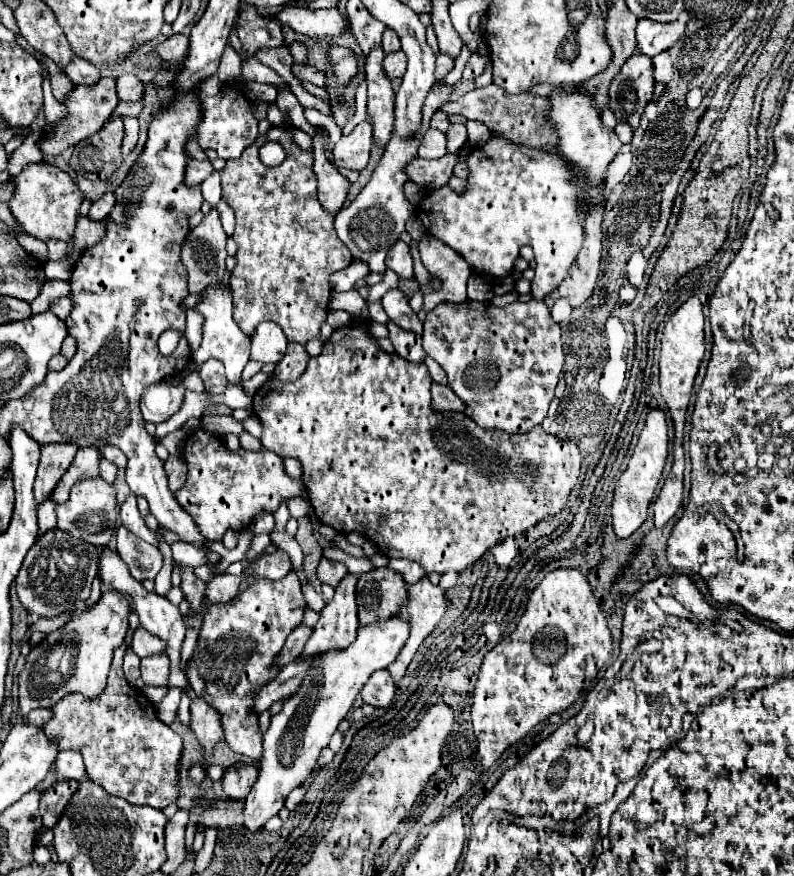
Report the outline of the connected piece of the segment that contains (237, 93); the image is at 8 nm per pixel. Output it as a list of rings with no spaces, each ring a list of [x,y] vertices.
[[[223,84],[219,94],[205,96],[199,94],[199,100],[203,102],[203,120],[197,126],[197,142],[201,148],[213,148],[217,154],[225,160],[239,158],[241,152],[253,144],[257,132],[257,120],[253,118],[253,112],[249,110],[249,98],[243,92],[243,84]]]

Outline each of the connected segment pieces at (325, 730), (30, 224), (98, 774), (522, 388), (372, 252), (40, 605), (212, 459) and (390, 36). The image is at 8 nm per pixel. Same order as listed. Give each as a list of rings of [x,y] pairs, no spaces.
[[[399,616],[361,626],[357,640],[347,650],[331,650],[319,656],[301,688],[283,704],[281,712],[271,716],[271,724],[263,736],[263,758],[259,762],[259,778],[245,798],[243,826],[249,832],[259,832],[263,824],[277,816],[285,806],[289,792],[301,786],[317,766],[319,752],[329,744],[331,734],[353,706],[363,684],[375,670],[387,668],[405,646],[409,638],[409,624]]]
[[[27,164],[19,176],[15,176],[17,192],[9,200],[9,208],[21,228],[41,240],[57,238],[67,240],[77,224],[77,210],[83,202],[83,192],[71,180],[71,176],[49,164]]]
[[[123,642],[119,648],[115,648],[109,682],[101,696],[97,696],[95,700],[89,700],[79,694],[63,696],[51,708],[53,718],[43,724],[43,730],[47,732],[49,740],[55,740],[59,750],[81,752],[89,778],[101,788],[105,788],[111,796],[119,796],[127,800],[129,804],[147,804],[161,810],[169,806],[171,802],[175,802],[179,796],[179,770],[177,768],[179,768],[179,760],[183,752],[183,740],[179,734],[175,734],[167,724],[163,724],[157,718],[155,704],[151,704],[151,700],[147,700],[147,696],[141,690],[129,686],[129,682],[125,680],[123,656],[127,648],[129,648],[129,642]]]
[[[465,300],[461,304],[437,304],[425,318],[423,350],[445,370],[449,380],[447,386],[451,386],[467,408],[471,408],[471,418],[481,428],[503,430],[507,434],[525,434],[545,420],[565,362],[561,328],[551,318],[549,308],[539,300],[515,302],[501,308],[475,300]]]
[[[447,84],[433,86],[431,92],[427,92],[427,98],[423,104],[423,130],[419,130],[419,136],[415,140],[399,140],[399,136],[393,134],[385,152],[383,152],[379,166],[375,168],[375,172],[369,180],[369,184],[359,192],[359,196],[347,208],[337,212],[337,216],[335,216],[335,230],[337,230],[339,238],[343,240],[343,244],[351,250],[353,258],[367,262],[373,272],[387,270],[385,254],[399,240],[401,232],[405,230],[407,218],[413,214],[413,206],[407,202],[407,198],[403,194],[403,184],[407,182],[405,168],[411,160],[417,158],[417,148],[421,144],[423,134],[429,130],[431,116],[445,102],[449,102],[451,92],[453,92],[453,86],[447,86]]]
[[[59,528],[39,536],[33,548],[27,552],[23,566],[15,578],[17,594],[27,612],[37,616],[57,616],[71,612],[77,602],[89,598],[91,582],[99,572],[99,548],[83,540],[75,540],[69,532]]]
[[[201,428],[187,436],[183,458],[187,464],[187,480],[177,492],[177,502],[195,520],[207,540],[219,542],[227,530],[241,532],[249,528],[253,516],[259,512],[275,512],[283,500],[301,496],[303,492],[303,482],[287,476],[283,460],[275,452],[249,452],[243,448],[231,452],[219,438]]]
[[[387,30],[383,34],[383,52],[391,54],[391,52],[397,52],[397,50],[399,50],[399,36],[395,36],[395,32]]]

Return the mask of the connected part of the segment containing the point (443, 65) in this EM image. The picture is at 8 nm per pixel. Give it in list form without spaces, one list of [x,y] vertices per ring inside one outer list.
[[[437,54],[437,70],[435,70],[435,78],[437,80],[441,80],[441,78],[445,78],[451,70],[453,70],[453,66],[455,66],[455,60],[451,60],[447,54]]]

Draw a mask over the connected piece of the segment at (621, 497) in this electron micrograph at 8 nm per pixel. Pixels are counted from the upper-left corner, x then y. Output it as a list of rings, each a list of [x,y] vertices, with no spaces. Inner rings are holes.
[[[655,408],[649,412],[645,428],[635,446],[635,452],[629,460],[629,466],[621,474],[621,478],[617,480],[617,486],[615,486],[611,516],[613,516],[613,532],[617,534],[617,538],[629,538],[645,522],[647,508],[655,498],[655,488],[657,488],[657,482],[659,482],[663,466],[665,466],[665,458],[669,452],[667,446],[669,446],[669,438],[667,438],[665,414],[663,414],[663,410]]]

